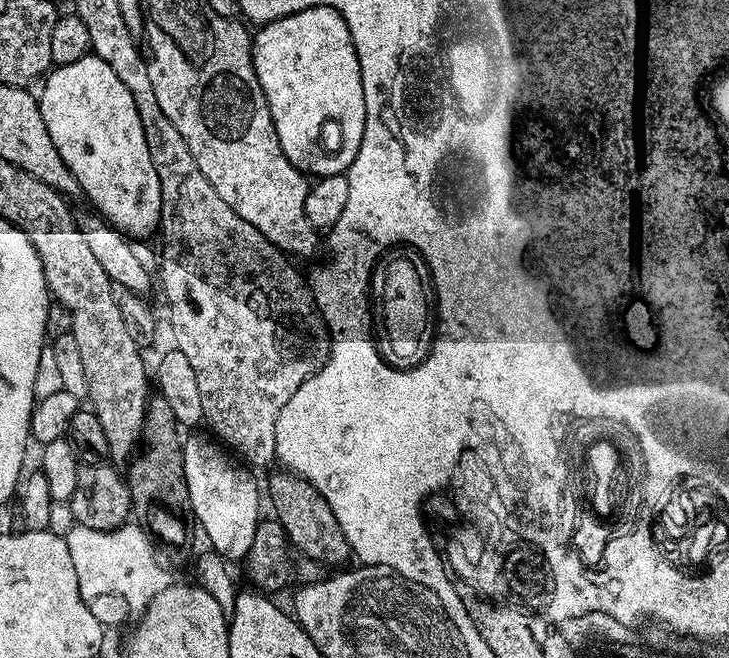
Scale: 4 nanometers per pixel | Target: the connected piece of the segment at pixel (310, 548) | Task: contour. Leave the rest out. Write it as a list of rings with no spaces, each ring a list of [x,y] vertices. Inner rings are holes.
[[[281,470],[269,478],[266,496],[272,499],[275,519],[286,530],[288,543],[297,553],[300,551],[316,564],[344,566],[349,563],[347,560],[352,556],[352,547],[346,542],[346,534],[342,534],[342,526],[338,526],[338,518],[334,518],[334,510],[330,510],[326,498],[322,498],[319,488],[314,487],[312,481],[295,472]]]

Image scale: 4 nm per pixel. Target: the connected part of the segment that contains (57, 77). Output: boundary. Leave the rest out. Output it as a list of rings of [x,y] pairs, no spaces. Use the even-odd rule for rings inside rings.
[[[95,54],[78,58],[77,64],[61,64],[47,73],[40,101],[42,122],[50,130],[62,162],[74,174],[81,193],[93,209],[103,216],[113,228],[128,238],[148,236],[157,231],[160,223],[160,183],[158,174],[152,169],[150,154],[144,151],[144,131],[142,118],[136,117],[138,106],[134,106],[134,97],[126,91],[126,85],[118,74],[110,70]]]

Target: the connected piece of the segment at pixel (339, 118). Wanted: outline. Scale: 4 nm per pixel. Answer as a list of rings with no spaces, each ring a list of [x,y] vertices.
[[[314,6],[263,25],[253,35],[252,57],[262,94],[266,94],[266,102],[274,118],[274,130],[278,134],[282,154],[290,158],[295,168],[312,178],[347,173],[358,154],[358,146],[362,146],[366,98],[362,94],[362,70],[356,47],[339,12],[330,6]]]

